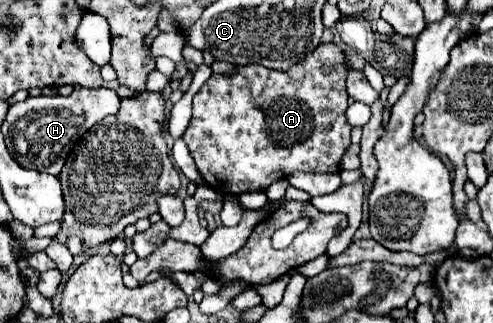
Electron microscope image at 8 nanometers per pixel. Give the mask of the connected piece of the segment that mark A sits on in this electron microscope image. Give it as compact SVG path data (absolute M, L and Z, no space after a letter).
M322 43L310 55L306 55L304 61L292 65L288 71L274 71L274 69L266 69L262 65L238 65L236 73L232 73L232 75L212 75L202 85L202 89L194 95L192 121L190 121L190 127L186 129L186 133L182 137L186 141L186 145L188 145L188 149L190 149L190 155L196 161L196 167L198 167L202 179L212 189L216 189L218 193L242 195L242 193L248 193L248 191L264 191L270 183L274 183L278 179L286 179L294 171L304 171L304 173L338 173L342 155L352 145L350 143L350 129L352 127L346 121L346 109L348 109L348 93L346 93L346 83L344 83L346 75L348 75L348 61L346 61L346 55L342 53L342 49L336 43Z

